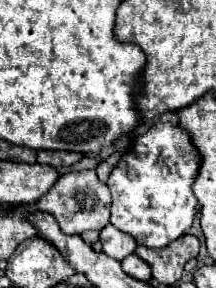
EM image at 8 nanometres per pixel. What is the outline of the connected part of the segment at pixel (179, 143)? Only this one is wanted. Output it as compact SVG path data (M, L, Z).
M169 122L145 126L145 132L135 138L107 180L113 194L111 224L149 248L165 248L187 234L199 206L191 192L199 162L199 152L179 126Z

